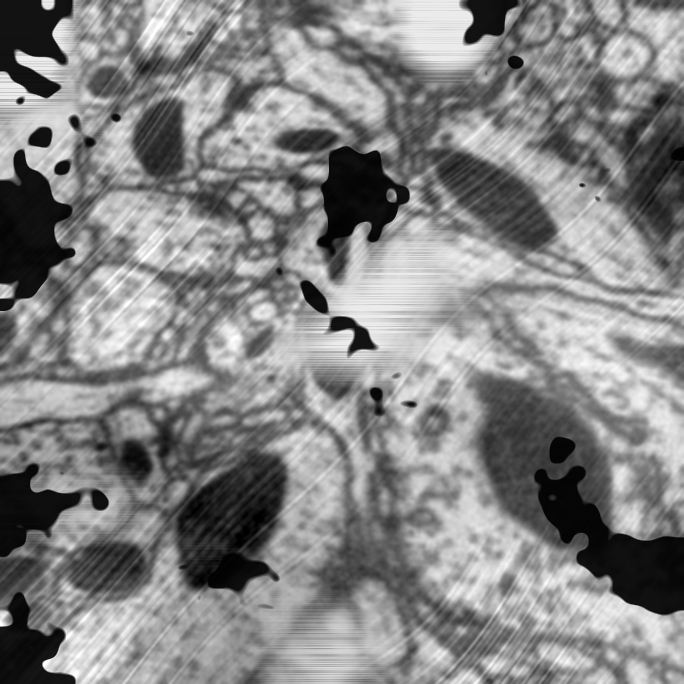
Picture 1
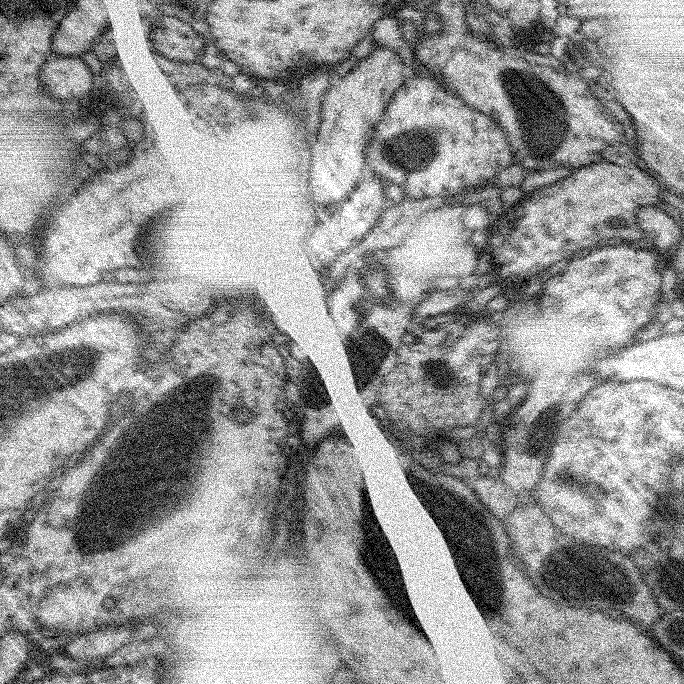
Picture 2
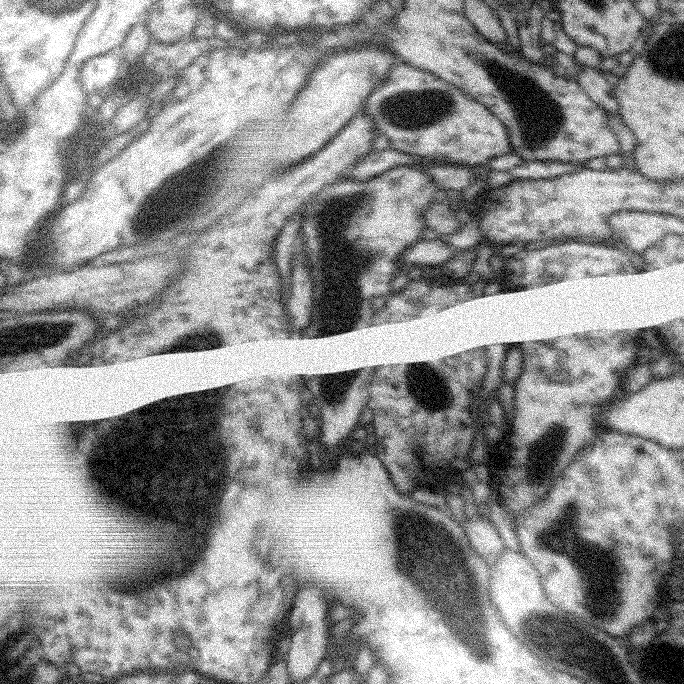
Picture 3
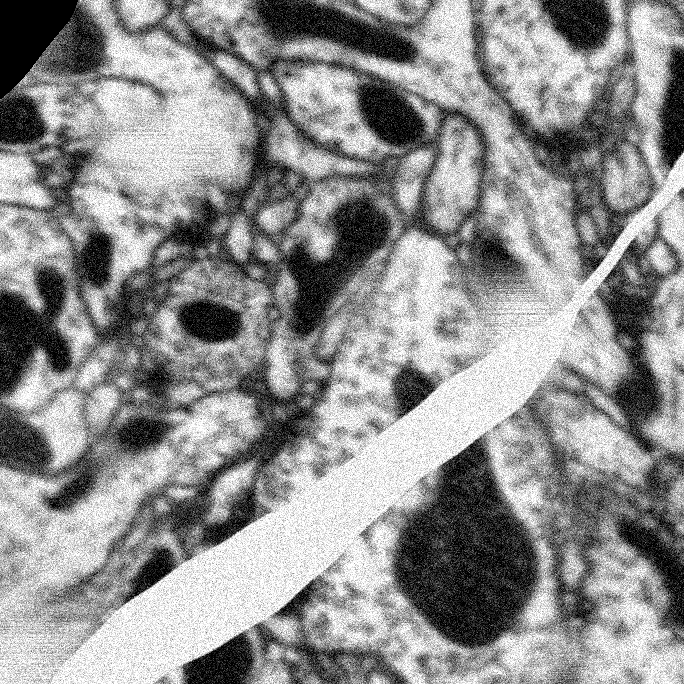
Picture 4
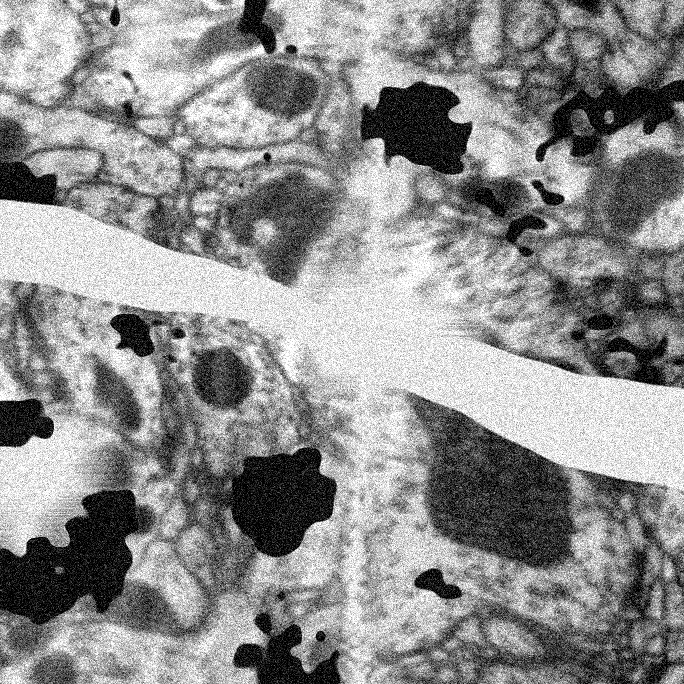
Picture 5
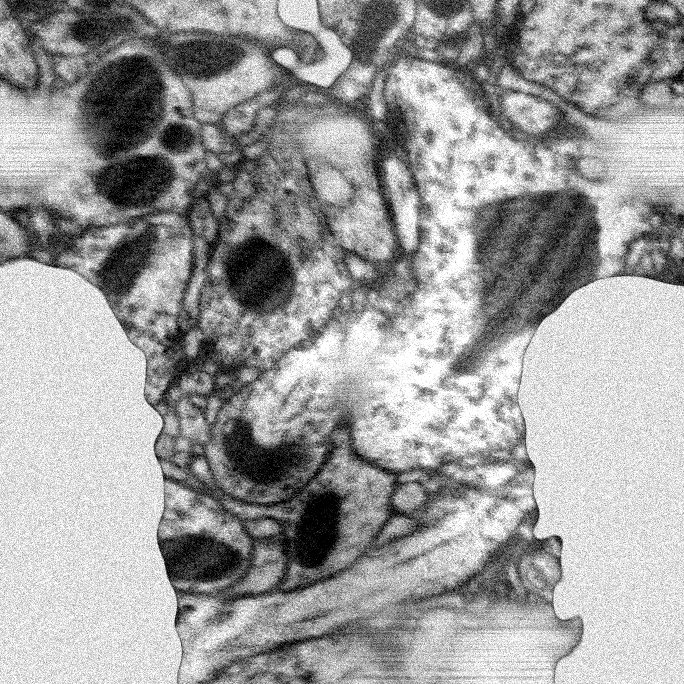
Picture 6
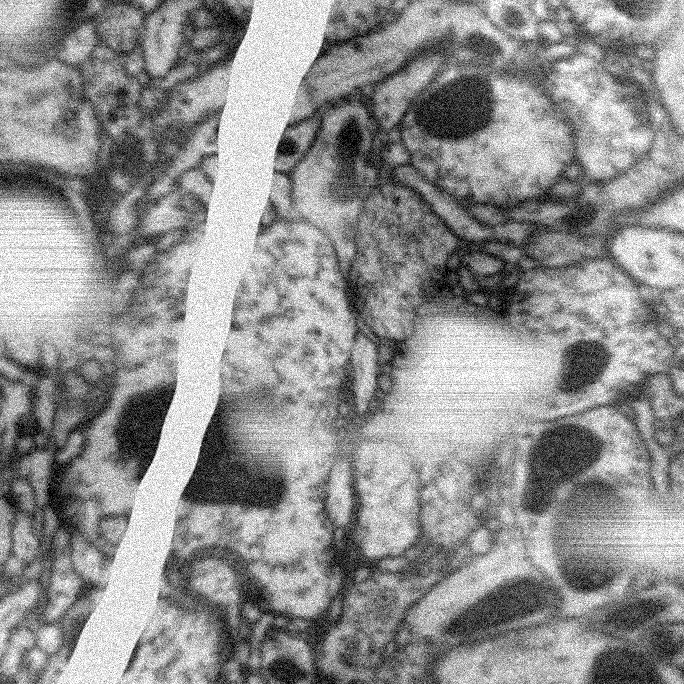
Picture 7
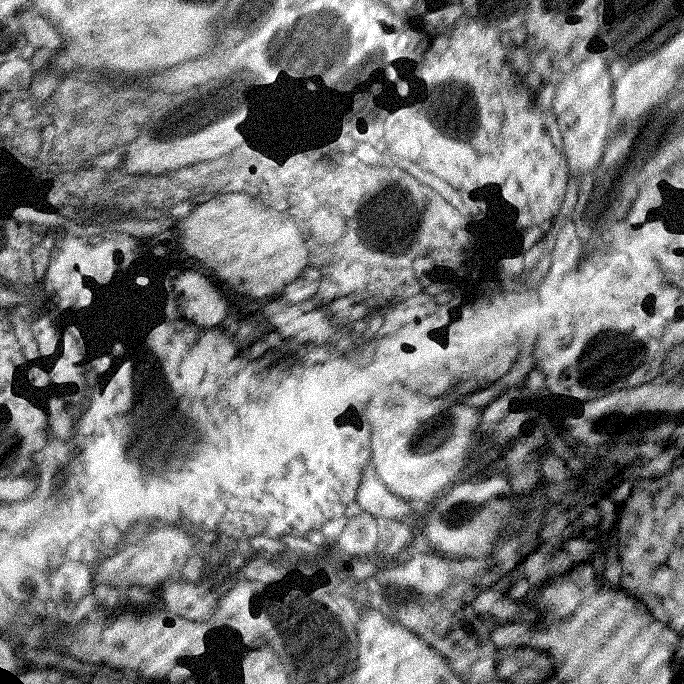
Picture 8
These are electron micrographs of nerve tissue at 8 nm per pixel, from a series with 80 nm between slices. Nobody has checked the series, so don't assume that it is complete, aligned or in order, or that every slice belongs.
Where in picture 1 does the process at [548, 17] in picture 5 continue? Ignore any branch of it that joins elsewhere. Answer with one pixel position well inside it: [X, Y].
[537, 24]

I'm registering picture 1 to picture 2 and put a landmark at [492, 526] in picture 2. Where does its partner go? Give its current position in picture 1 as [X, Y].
[182, 518]

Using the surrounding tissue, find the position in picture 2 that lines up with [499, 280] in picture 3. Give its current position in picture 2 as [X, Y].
[528, 304]

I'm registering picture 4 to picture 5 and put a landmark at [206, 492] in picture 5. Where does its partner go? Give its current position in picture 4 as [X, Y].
[126, 372]

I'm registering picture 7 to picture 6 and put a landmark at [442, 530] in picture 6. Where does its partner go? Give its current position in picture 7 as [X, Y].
[185, 144]

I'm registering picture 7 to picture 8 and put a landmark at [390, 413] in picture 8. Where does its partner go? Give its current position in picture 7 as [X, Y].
[341, 237]

